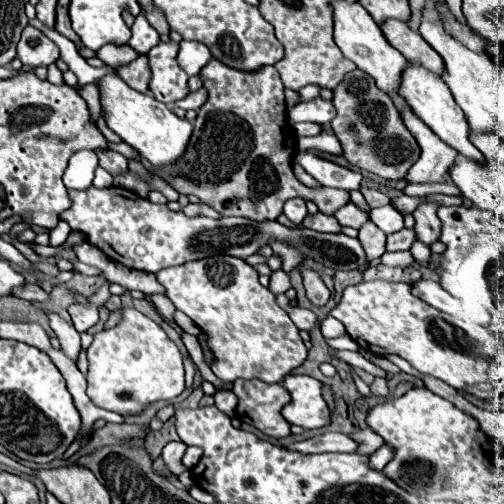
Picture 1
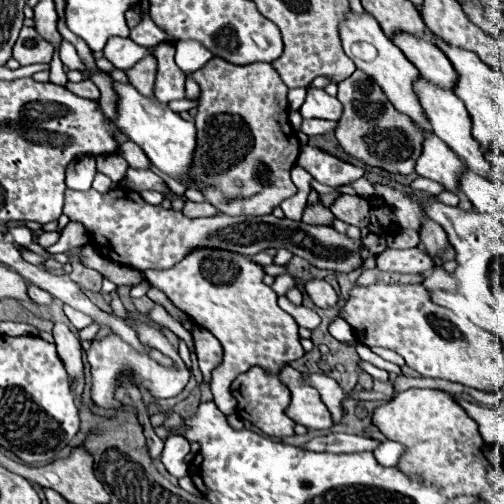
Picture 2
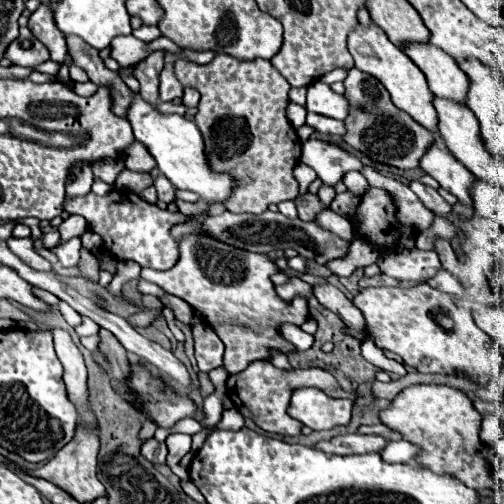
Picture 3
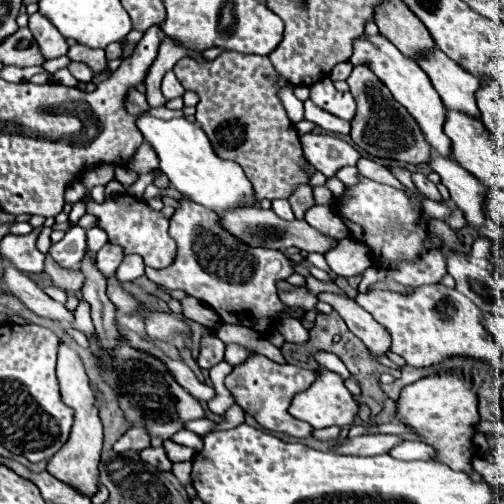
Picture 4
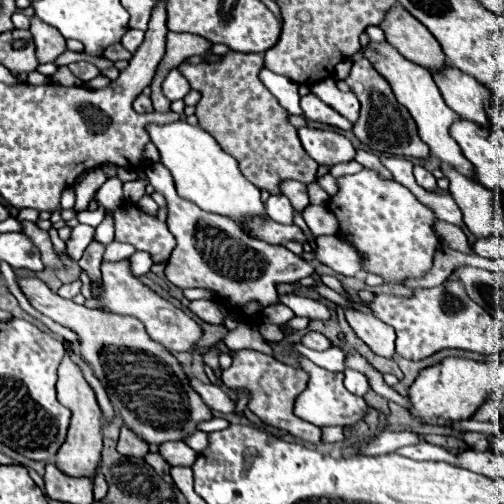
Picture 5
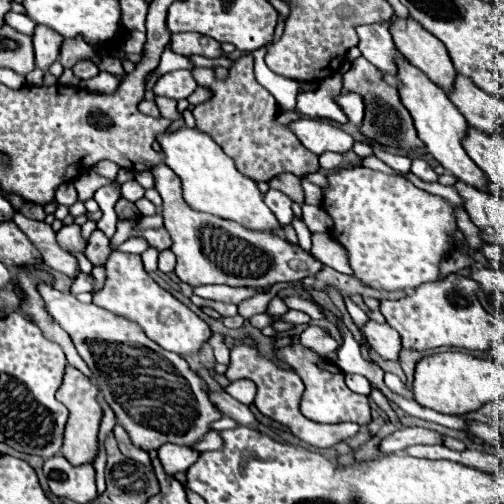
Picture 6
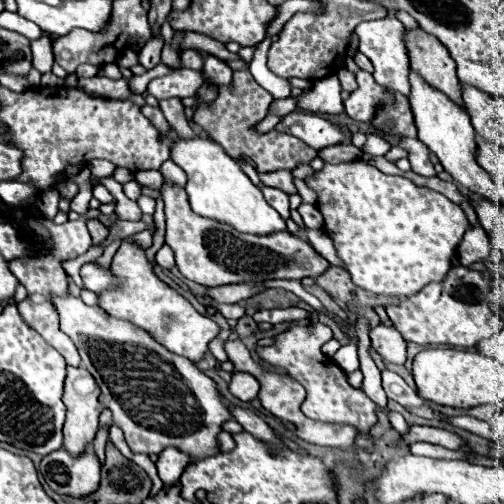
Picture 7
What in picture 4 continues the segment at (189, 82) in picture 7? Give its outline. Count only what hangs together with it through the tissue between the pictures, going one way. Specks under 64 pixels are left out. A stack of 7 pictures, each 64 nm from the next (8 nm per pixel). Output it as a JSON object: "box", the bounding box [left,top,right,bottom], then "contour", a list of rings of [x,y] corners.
{"box":[162,72,184,100],"contour":[[[166,72],[164,80],[162,80],[162,94],[166,100],[172,100],[172,98],[178,98],[184,94],[184,88],[182,84],[176,80],[174,72]]]}

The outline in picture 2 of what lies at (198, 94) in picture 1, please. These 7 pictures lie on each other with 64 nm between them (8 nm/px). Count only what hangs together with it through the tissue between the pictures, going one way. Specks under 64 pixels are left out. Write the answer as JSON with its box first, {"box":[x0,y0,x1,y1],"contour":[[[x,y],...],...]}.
{"box":[168,98,198,112],"contour":[[[182,98],[182,100],[175,100],[168,104],[168,107],[176,112],[189,111],[190,108],[196,108],[198,106],[198,100],[188,100],[188,98]]]}

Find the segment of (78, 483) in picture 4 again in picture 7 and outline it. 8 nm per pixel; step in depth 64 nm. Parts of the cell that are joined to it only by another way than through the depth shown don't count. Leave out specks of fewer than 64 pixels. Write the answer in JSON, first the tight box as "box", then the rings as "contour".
{"box":[62,366,102,456],"contour":[[[68,366],[66,370],[68,370],[68,374],[66,374],[66,382],[64,382],[64,394],[62,394],[62,402],[68,408],[66,424],[64,424],[64,448],[72,456],[80,456],[86,452],[88,446],[92,446],[92,440],[98,430],[98,416],[102,412],[102,404],[98,402],[100,388],[94,382],[94,378],[86,372],[86,368]]]}

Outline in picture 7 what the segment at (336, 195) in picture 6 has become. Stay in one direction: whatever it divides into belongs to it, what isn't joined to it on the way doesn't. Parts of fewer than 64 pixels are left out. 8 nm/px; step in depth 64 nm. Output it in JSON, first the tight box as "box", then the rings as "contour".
{"box":[306,160,470,298],"contour":[[[362,160],[346,164],[326,164],[316,176],[306,178],[318,194],[318,208],[324,216],[324,230],[332,238],[338,256],[344,260],[356,286],[384,296],[408,298],[430,282],[440,282],[454,262],[456,248],[470,222],[462,208],[444,194],[430,188],[418,188],[402,176],[388,176]]]}

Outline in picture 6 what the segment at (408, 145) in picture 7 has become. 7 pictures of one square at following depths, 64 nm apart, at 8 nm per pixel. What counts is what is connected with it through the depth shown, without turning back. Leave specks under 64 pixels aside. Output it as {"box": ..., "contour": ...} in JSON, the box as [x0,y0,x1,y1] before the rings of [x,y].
{"box":[412,158,438,182],"contour":[[[420,158],[412,160],[412,174],[416,174],[416,176],[418,176],[420,180],[424,180],[424,182],[436,182],[436,180],[438,180],[436,172],[434,172],[424,160],[420,160]]]}

